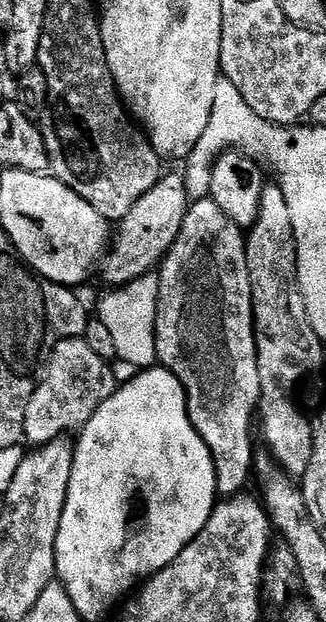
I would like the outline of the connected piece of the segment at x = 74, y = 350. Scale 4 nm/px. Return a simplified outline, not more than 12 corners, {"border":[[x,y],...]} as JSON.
{"border":[[85,339],[59,342],[23,414],[24,443],[84,428],[119,387]]}

